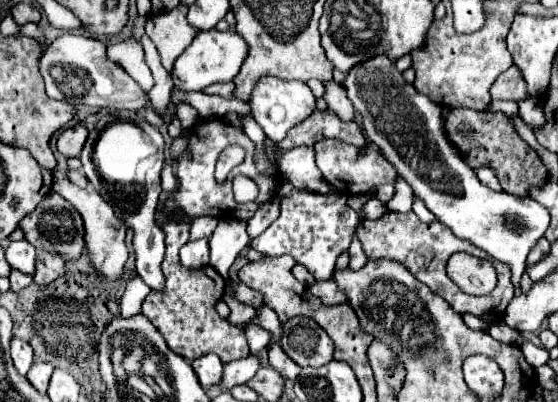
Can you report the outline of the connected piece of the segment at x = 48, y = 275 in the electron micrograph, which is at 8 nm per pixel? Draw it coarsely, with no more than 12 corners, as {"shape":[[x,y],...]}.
{"shape":[[39,252],[35,282],[49,284],[65,272],[55,252]]}

